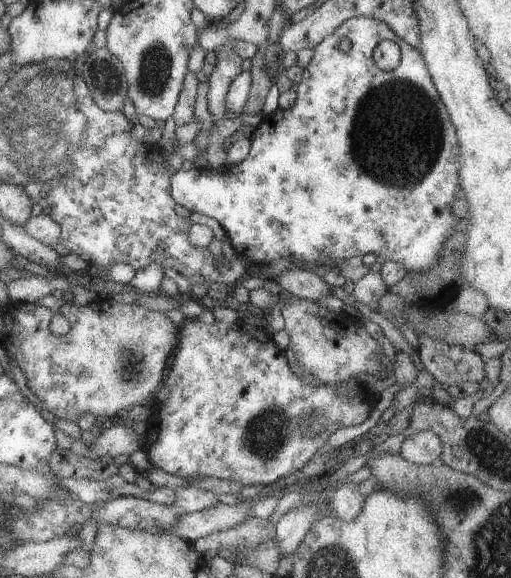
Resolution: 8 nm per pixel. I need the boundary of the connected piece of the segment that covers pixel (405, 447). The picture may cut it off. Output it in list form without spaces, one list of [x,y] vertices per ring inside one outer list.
[[[416,431],[406,436],[399,453],[414,464],[432,465],[440,462],[443,444],[432,431]]]

